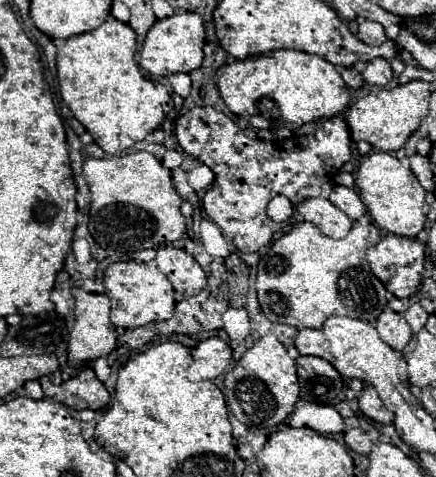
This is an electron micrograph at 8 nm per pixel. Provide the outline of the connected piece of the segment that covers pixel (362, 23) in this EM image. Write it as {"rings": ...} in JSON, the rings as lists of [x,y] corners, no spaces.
{"rings":[[[359,18],[357,38],[365,44],[371,44],[371,46],[381,46],[383,42],[389,40],[387,34],[385,34],[385,28],[379,22],[369,20],[369,18]]]}

